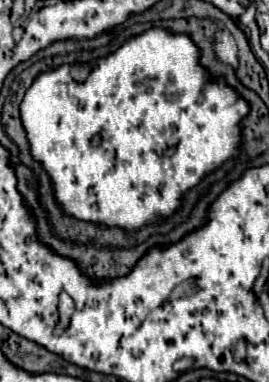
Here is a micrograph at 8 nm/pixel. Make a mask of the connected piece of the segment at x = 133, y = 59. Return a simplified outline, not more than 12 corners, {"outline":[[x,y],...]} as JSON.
{"outline":[[190,34],[42,72],[20,120],[62,212],[136,232],[240,156]]}

